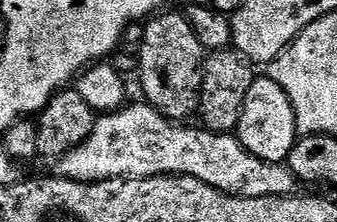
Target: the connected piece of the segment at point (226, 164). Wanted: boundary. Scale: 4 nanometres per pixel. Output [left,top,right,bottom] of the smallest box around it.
[56,104,296,198]

